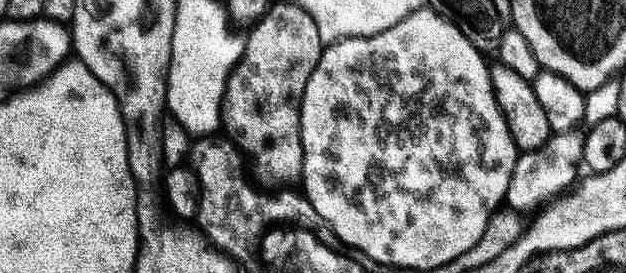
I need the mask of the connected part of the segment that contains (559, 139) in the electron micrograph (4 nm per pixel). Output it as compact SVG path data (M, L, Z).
M554 133L540 149L521 152L508 181L505 202L515 210L525 211L524 209L541 206L545 201L559 196L579 178L578 167L580 171L583 153L584 138L578 133Z

